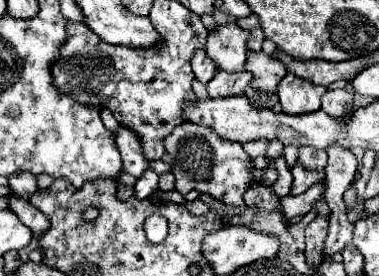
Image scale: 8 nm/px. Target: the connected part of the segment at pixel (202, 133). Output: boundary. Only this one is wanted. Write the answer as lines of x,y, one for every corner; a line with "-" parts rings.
186,121
174,127
174,131
164,137
164,147
166,153
172,157
176,191
186,195
188,191
196,189
200,193
212,195
214,199
226,205
234,205
234,207
244,205
242,195
250,185
250,173
248,173
250,161
240,143
220,139
218,135
214,135
214,131
210,131
210,127
202,127

